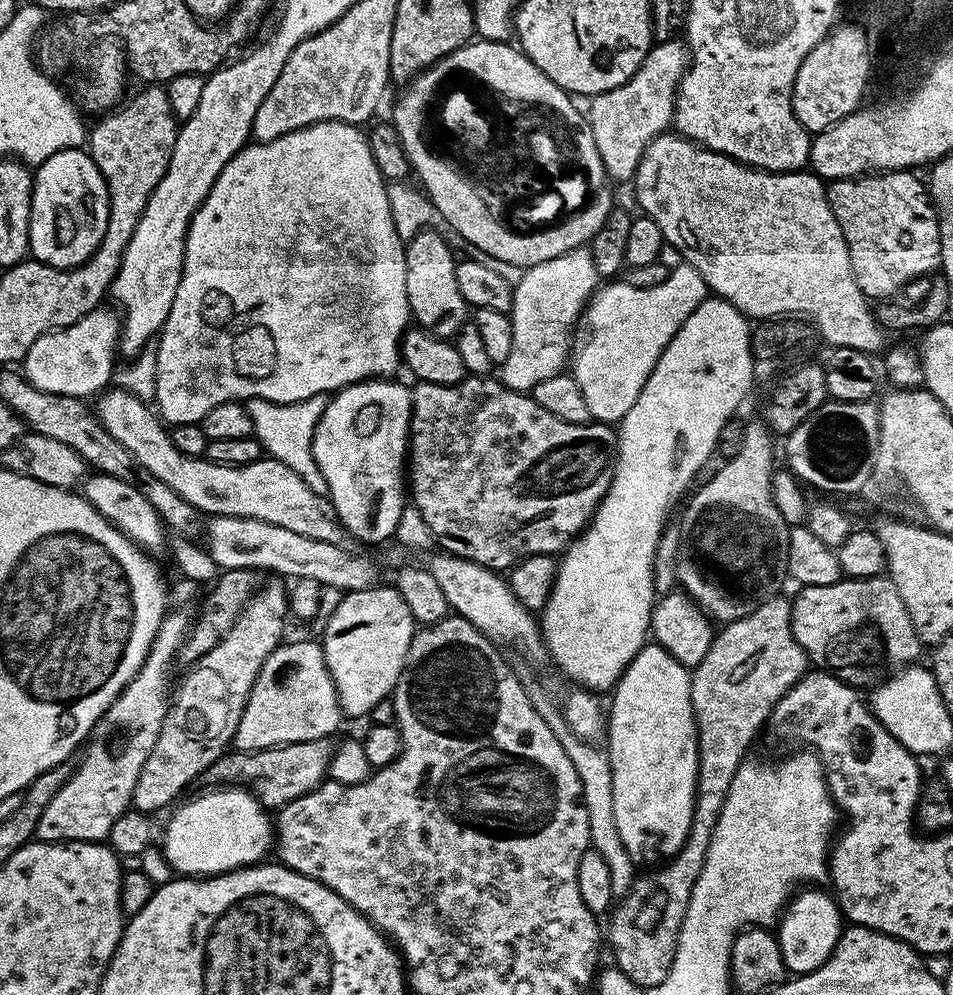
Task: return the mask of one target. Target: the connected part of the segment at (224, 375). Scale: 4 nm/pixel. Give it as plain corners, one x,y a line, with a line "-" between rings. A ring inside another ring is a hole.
327,120
306,126
302,130
294,130
290,134
282,134
282,138
274,138
270,142
249,142
241,148
230,162
218,174
210,194
200,203
198,211
192,215
192,221
188,227
186,238
186,250
184,251
184,269
182,278
178,282
178,294
174,294
174,306
170,306
170,314
166,318
164,327
158,333
156,349
156,398
154,401
155,411
165,425
174,424
200,424
219,404
231,404
233,402
247,402
257,398
278,402
279,404
293,404
306,398
335,394
342,388
349,388
351,384
358,384
362,380
375,380
388,378
393,375
392,371
402,364
402,341
405,332
410,328
410,313
408,311
408,299
406,298
406,244
398,238
398,230
394,230
394,218
390,214
390,202
388,201
388,184
383,174
372,157
372,151
368,145
367,135
357,125
343,124
337,120

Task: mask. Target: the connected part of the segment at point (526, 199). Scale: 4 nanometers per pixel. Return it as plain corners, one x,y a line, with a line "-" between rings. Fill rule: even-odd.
477,39
477,40
476,40
476,41
475,41
475,42
469,42
469,43
467,43
467,44
465,44
465,45
464,45
464,47
463,47
463,48
456,48
456,49
455,49
455,50
453,50
453,52
451,52
451,53
450,53
450,54
449,54
449,55
448,55
448,56
443,56
443,57
442,57
442,58
441,58
441,59
440,59
440,60
439,60
439,62
438,62
438,63
437,63
437,64
434,64
434,65
432,65
432,67
430,67
430,68
427,68
427,69
426,69
426,70
425,70
425,71
424,71
424,72
421,72
421,73
419,73
419,75
417,75
417,76
416,76
416,77
415,77
415,79
413,79
413,80
412,80
412,81
411,81
411,83
409,83
409,84
408,84
408,85
407,85
407,87
405,87
405,88
404,88
404,89
403,89
403,91
401,91
401,92
404,92
404,93
402,93
402,94
401,94
401,96
400,96
400,101
398,101
398,102
397,102
397,104
396,104
396,109
394,109
394,110
393,110
393,112
392,112
392,116
390,116
390,120
391,120
391,123
393,123
393,124
395,124
395,126
396,126
396,129
397,129
397,130
398,130
398,134
399,134
399,135
400,135
400,141
401,141
401,142
402,142
402,146
403,146
403,147
404,147
404,149
405,149
405,150
406,150
406,154
407,154
407,155
408,155
408,163
409,163
409,165
410,165
410,168
411,168
411,171
412,171
412,172
413,172
413,173
415,173
415,172
417,172
417,174
418,174
418,175
420,175
420,180
421,180
421,181
420,181
420,180
419,180
419,183
420,183
420,184
421,184
421,185
422,185
422,188
423,188
423,191
425,191
425,192
427,192
427,193
428,193
428,196
429,196
429,198
431,198
431,200
432,200
432,204
433,204
433,206
435,206
435,207
436,207
436,208
437,208
437,209
438,209
438,211
439,211
439,212
441,212
441,214
442,214
442,215
444,215
444,217
445,217
445,218
446,218
446,222
450,222
450,226
451,226
451,227
452,227
452,228
453,228
453,229
454,229
454,230
458,230
458,234
462,234
462,238
466,238
466,242
474,242
474,246
478,246
478,250
486,250
486,254
490,254
490,258
498,258
498,259
499,259
499,260
501,260
501,262
514,262
514,266
518,266
518,267
519,267
519,268
523,268
523,269
526,269
526,268
533,268
533,267
534,267
534,266
538,266
538,265
539,265
539,264
541,264
541,263
542,263
542,262
550,262
550,258
558,258
558,257
559,257
559,256
561,256
561,255
562,255
562,254
566,254
566,253
567,253
567,252
573,252
573,251
574,251
574,249
576,249
576,248
579,248
579,247
581,247
581,246
584,246
584,245
587,245
587,244
588,244
588,243
589,243
589,241
591,241
591,238
592,238
592,236
593,236
593,235
594,235
594,233
595,233
595,232
596,232
596,231
598,231
598,229
600,229
600,227
601,227
601,226
602,226
602,222
606,222
606,218
607,218
607,217
608,217
608,214
609,214
609,212
611,212
611,211
612,211
612,209
613,209
613,207
614,207
614,201
612,201
612,192
611,192
611,190
610,190
610,189
608,189
608,184
609,184
609,185
610,185
610,177
609,177
609,175
608,175
608,173
607,173
607,172
605,172
605,171
604,171
604,163
603,163
603,162
602,162
602,158
601,158
601,157
600,157
600,155
599,155
599,154
598,154
598,150
597,150
597,149
596,149
596,143
595,143
595,142
594,142
594,138
593,138
593,137
592,137
592,127
590,127
590,125
588,125
588,117
587,117
587,115
585,115
585,113
584,113
584,112
583,112
583,111
581,111
581,109
580,109
580,112
579,112
579,110
578,110
578,109
576,109
576,104
577,104
577,101
576,101
576,100
575,100
575,99
573,99
573,97
572,97
572,96
571,96
571,95
569,95
569,93
567,93
567,92
564,92
564,91
562,91
562,89
561,89
561,88
559,88
559,86
557,86
557,85
556,85
556,84
555,84
555,82
553,82
553,81
552,81
552,80
551,80
551,79
550,79
550,78
546,78
546,74
542,74
542,70
538,70
538,66
534,66
534,62
530,62
530,58
529,58
529,57
528,57
528,56
526,56
526,55
524,55
524,53
523,53
523,52
521,52
521,51
520,51
520,49
519,49
519,47
516,47
516,46
513,46
513,45
512,45
512,44
511,44
511,43
508,43
508,42
505,42
505,43
503,43
503,44
496,44
496,43
495,43
495,42
493,42
493,41
492,41
492,40
481,40
481,39
-
475,104
476,104
476,124
472,124
472,125
468,125
468,124
464,124
464,123
466,123
466,122
467,122
467,120
468,120
468,112
467,112
467,108
472,108
472,107
474,107
474,106
475,106
-
460,132
461,132
461,134
462,134
462,135
464,135
464,136
468,136
468,135
472,135
472,136
476,136
476,156
472,156
472,157
468,157
468,156
464,156
464,157
460,157
460,156
455,156
455,154
454,154
454,153
452,153
452,152
451,152
451,148
452,148
452,143
454,143
454,142
455,142
455,140
456,140
456,139
458,139
458,138
459,138
459,136
460,136

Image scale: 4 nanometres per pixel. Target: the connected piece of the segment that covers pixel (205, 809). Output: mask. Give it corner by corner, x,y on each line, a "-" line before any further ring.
216,786
208,791
212,792
204,792
193,800
185,799
168,820
168,829
164,832
164,856
176,871
173,873
188,878
207,878
261,863
267,857
264,855
268,851
271,853
274,848
274,824
269,813
247,787

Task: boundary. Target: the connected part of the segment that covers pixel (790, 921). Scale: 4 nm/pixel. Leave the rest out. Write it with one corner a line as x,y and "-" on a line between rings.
816,890
797,891
785,907
778,924
778,939
784,967
792,974
818,970
832,957
832,952
840,940
842,913
839,904
827,891
812,891

